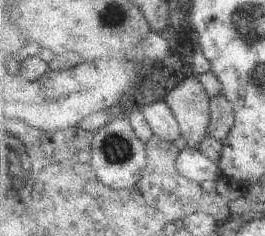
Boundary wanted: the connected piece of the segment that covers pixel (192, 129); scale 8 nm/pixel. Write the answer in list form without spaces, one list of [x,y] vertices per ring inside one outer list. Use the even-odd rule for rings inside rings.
[[[195,75],[174,86],[166,102],[180,124],[182,137],[189,147],[198,147],[208,135],[210,97]]]

